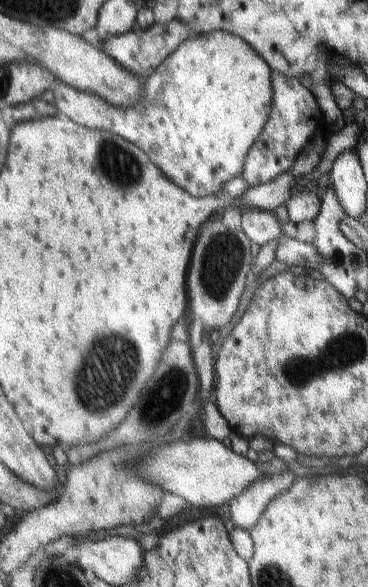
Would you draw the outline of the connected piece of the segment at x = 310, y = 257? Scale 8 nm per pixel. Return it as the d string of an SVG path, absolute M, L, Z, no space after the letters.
M287 236L280 240L280 244L276 248L275 259L289 266L302 266L305 269L315 270L318 270L320 262L322 262L322 256L318 254L318 250L312 244L303 243Z

